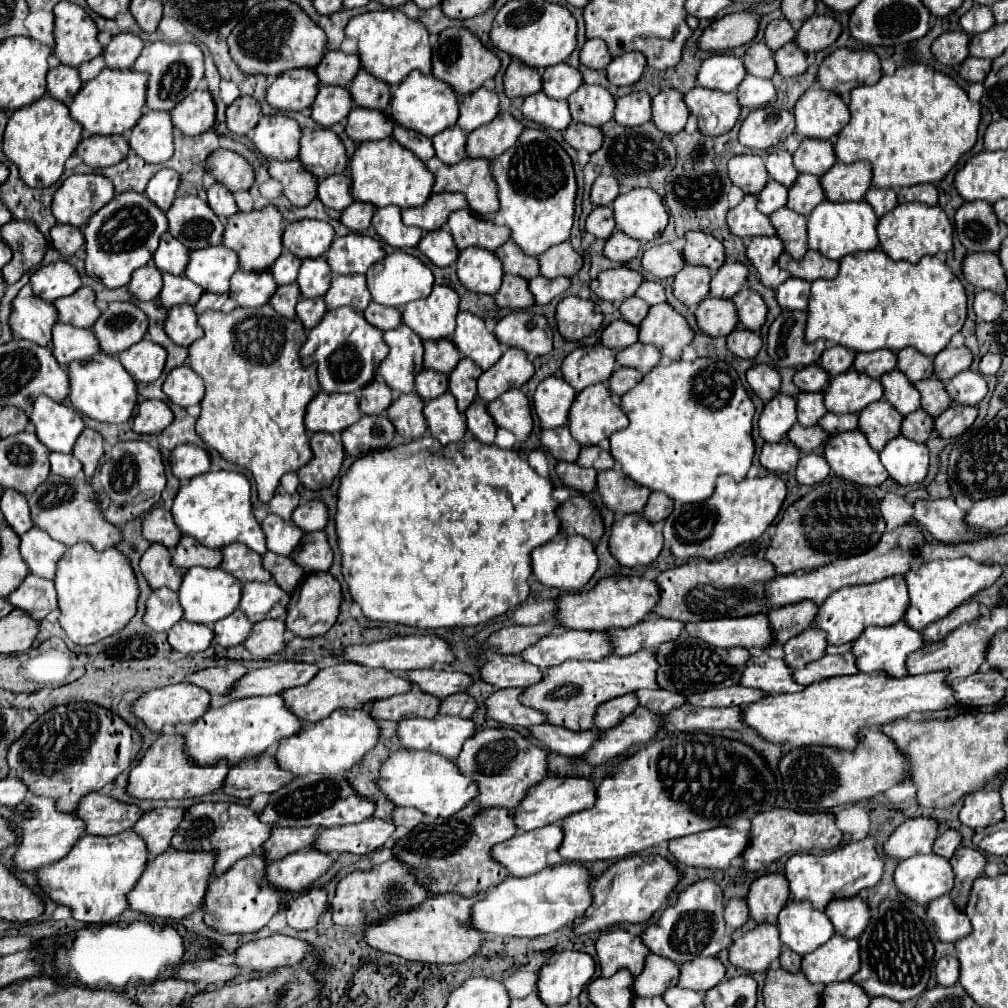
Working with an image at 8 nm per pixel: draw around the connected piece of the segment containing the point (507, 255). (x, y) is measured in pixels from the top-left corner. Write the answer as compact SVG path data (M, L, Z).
M512 241L504 243L504 245L498 247L494 253L496 253L496 257L502 261L504 273L518 275L518 277L524 277L524 279L532 279L532 277L536 277L536 275L522 275L522 273L540 273L540 271L538 271L538 259L524 255L524 253L518 249L518 245L512 243Z

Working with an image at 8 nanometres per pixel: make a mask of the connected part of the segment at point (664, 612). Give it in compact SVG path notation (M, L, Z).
M746 555L740 559L726 557L720 561L688 561L680 567L672 567L662 571L656 581L660 585L660 603L654 609L654 615L668 617L668 619L680 619L680 621L704 621L704 619L716 619L716 617L744 617L744 615L756 615L756 613L768 613L770 607L764 607L764 583L768 579L776 579L776 571L772 563L766 563L766 559L756 555Z

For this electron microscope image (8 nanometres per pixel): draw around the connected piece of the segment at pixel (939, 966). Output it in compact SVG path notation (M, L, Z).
M942 957L936 963L936 983L942 987L954 985L958 981L958 959L956 957Z

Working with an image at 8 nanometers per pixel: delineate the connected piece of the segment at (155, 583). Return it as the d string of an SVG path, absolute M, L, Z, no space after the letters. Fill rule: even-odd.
M158 543L150 545L142 555L140 571L152 589L168 587L172 591L178 591L184 575L184 571L180 571L178 567L172 567L170 551Z

